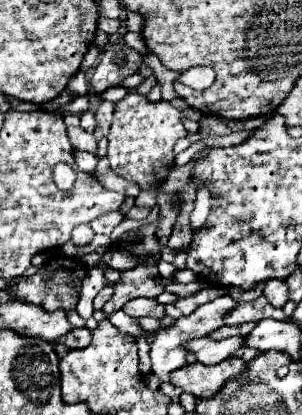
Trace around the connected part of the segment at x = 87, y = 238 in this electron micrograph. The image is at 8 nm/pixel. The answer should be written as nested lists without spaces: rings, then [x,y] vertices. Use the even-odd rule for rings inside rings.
[[[88,224],[76,226],[76,228],[72,230],[72,242],[78,244],[78,246],[86,246],[86,244],[90,244],[92,238],[94,238],[94,232],[92,232],[92,228],[90,228]]]

